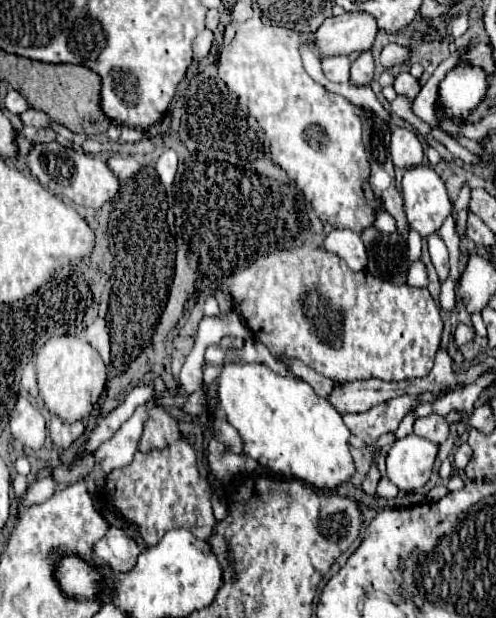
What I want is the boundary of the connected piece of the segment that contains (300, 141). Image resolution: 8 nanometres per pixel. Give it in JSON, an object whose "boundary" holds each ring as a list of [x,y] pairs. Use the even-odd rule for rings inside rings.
{"boundary":[[[251,18],[247,22],[233,22],[229,32],[225,34],[221,54],[217,60],[218,74],[226,86],[239,98],[247,98],[247,108],[253,118],[257,118],[263,128],[271,156],[277,166],[281,166],[301,188],[305,198],[313,204],[317,216],[335,228],[351,228],[353,232],[361,232],[371,226],[375,214],[381,212],[379,200],[373,196],[367,180],[369,180],[369,162],[365,158],[363,148],[363,124],[367,116],[373,116],[365,106],[351,104],[341,94],[329,92],[321,84],[317,84],[303,68],[299,48],[303,44],[311,44],[315,48],[315,38],[307,40],[295,30],[281,26],[265,26],[259,18]]]}

